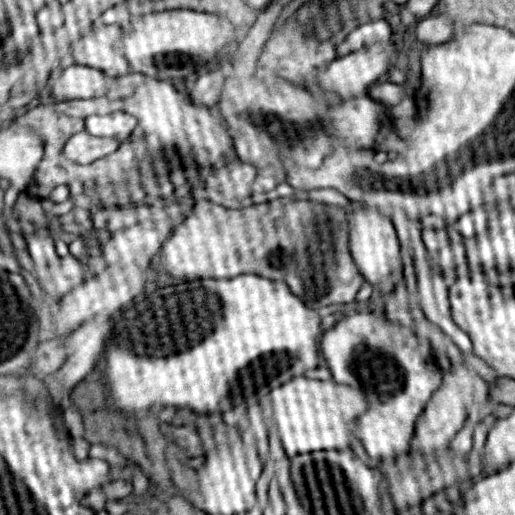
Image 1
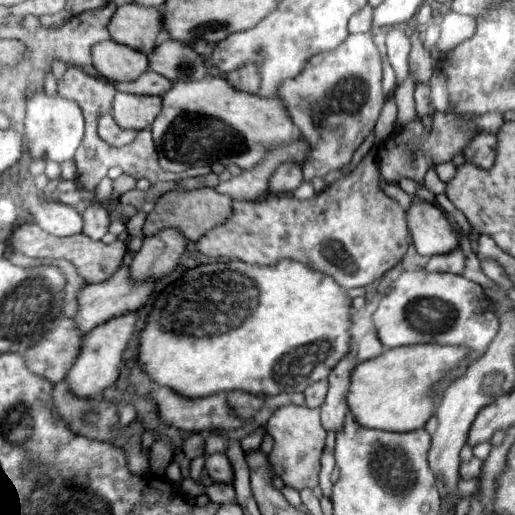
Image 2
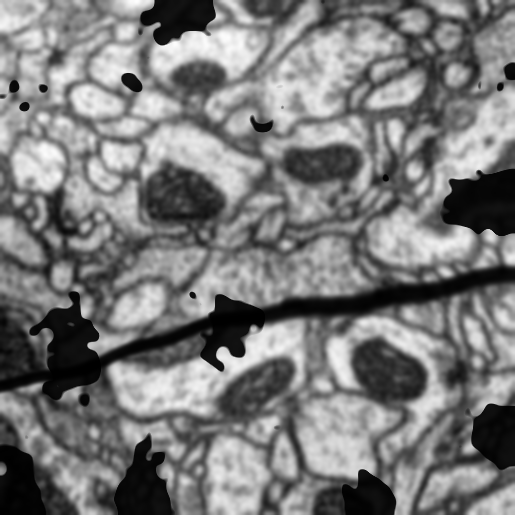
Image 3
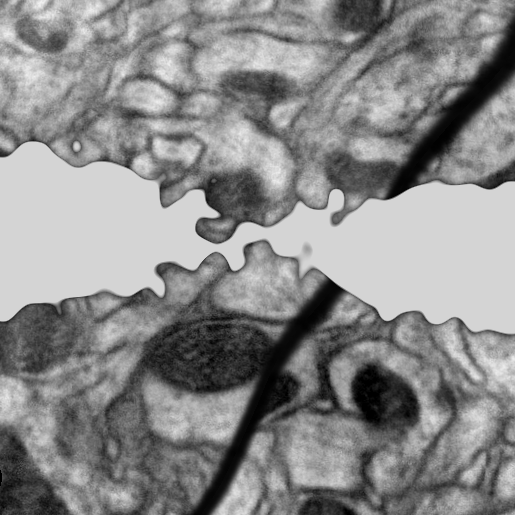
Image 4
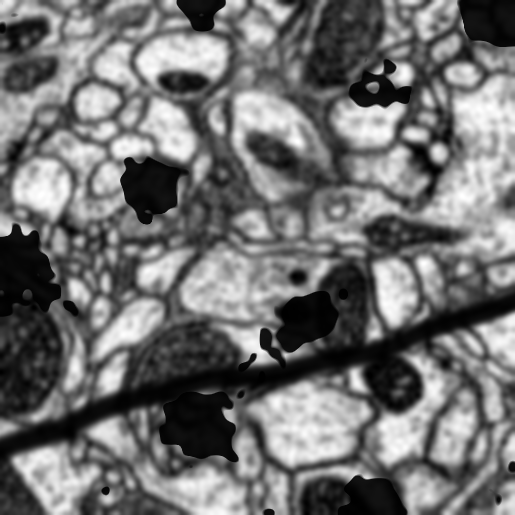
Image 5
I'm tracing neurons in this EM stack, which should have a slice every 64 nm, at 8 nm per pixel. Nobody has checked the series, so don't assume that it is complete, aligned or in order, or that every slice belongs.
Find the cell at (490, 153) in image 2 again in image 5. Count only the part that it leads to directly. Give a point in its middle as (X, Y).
(505, 276)

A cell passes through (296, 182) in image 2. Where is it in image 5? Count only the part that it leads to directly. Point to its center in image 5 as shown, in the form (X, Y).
(288, 222)

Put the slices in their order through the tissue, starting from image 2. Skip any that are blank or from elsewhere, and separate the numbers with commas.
2, 3, 4, 1, 5

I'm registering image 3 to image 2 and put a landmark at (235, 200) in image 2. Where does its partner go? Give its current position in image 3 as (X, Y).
(215, 260)

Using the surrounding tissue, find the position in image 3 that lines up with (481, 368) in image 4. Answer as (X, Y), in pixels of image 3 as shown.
(498, 347)

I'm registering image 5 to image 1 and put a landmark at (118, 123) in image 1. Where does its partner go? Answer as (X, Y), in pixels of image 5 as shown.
(139, 148)

